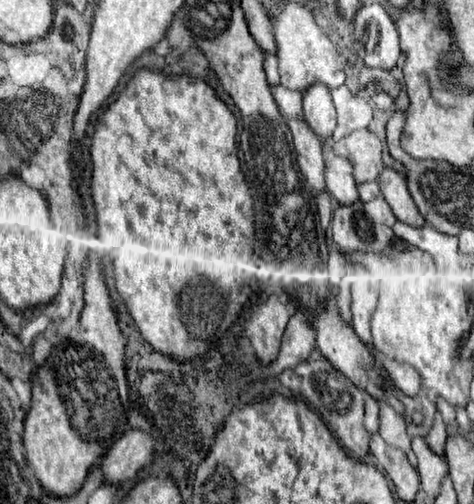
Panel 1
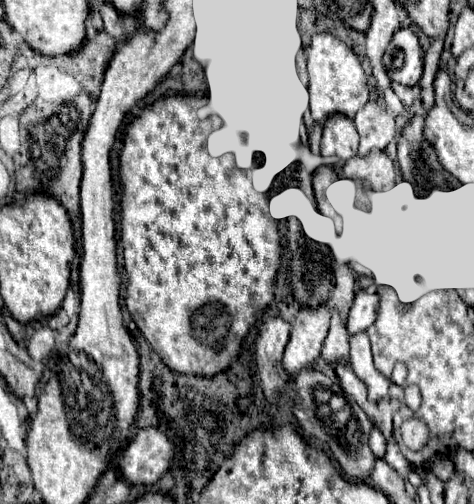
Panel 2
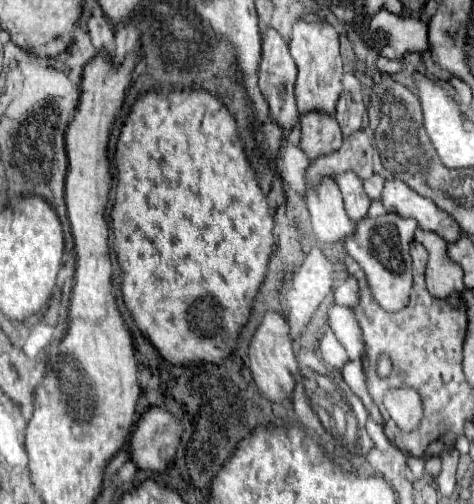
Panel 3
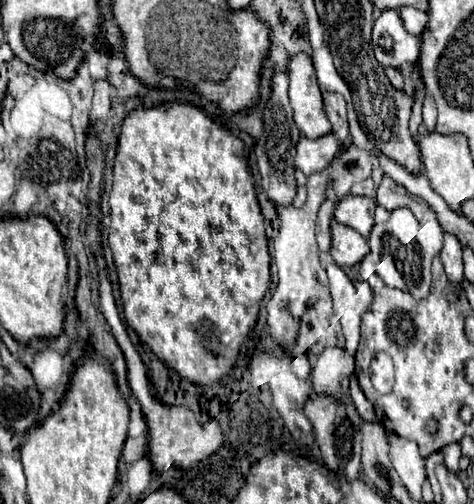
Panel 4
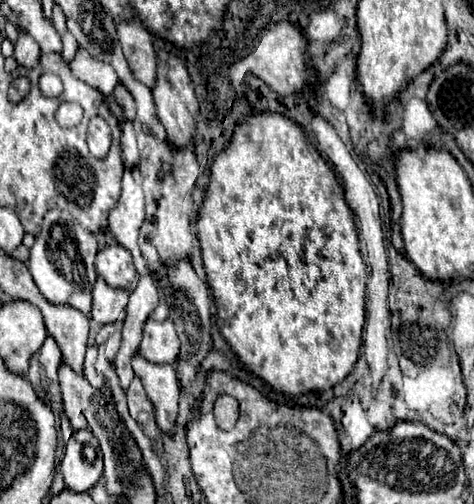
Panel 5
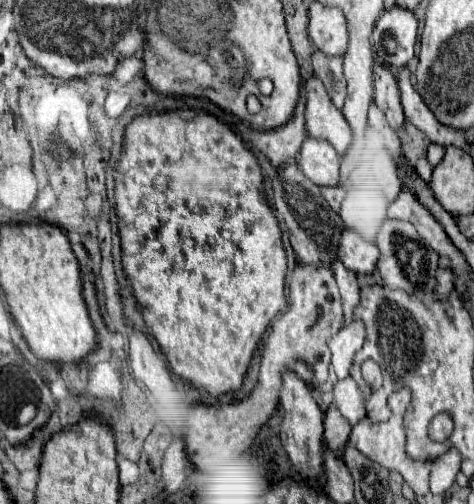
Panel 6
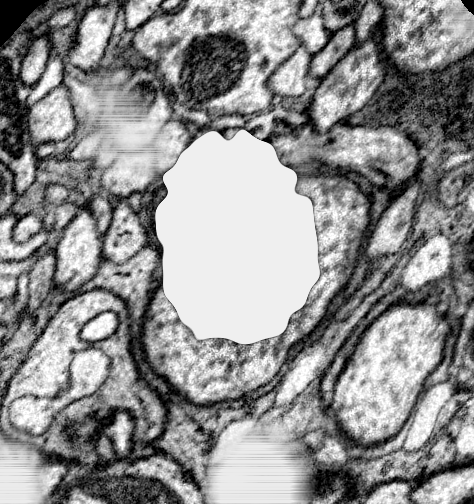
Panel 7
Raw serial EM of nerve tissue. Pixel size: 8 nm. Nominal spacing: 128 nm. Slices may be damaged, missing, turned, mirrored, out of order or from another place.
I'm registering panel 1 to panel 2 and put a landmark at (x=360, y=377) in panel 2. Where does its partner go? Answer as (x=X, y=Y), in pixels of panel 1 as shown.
(x=356, y=357)

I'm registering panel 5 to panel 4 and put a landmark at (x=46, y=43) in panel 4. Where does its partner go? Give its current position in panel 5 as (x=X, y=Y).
(x=426, y=458)

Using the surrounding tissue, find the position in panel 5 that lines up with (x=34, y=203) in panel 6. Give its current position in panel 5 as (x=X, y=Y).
(x=444, y=293)

